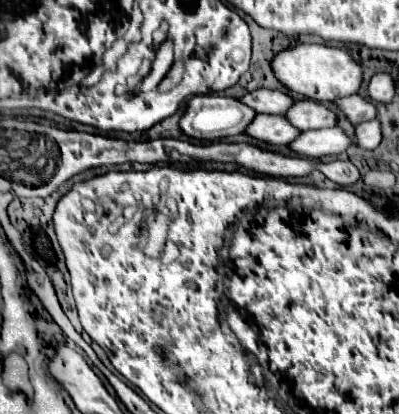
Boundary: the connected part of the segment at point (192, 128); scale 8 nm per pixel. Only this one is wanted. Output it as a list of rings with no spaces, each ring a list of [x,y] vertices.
[[[197,95],[187,101],[185,113],[179,119],[179,129],[183,135],[199,139],[199,141],[219,141],[225,137],[233,137],[245,131],[245,125],[255,117],[253,109],[245,109],[241,101],[225,95]]]

